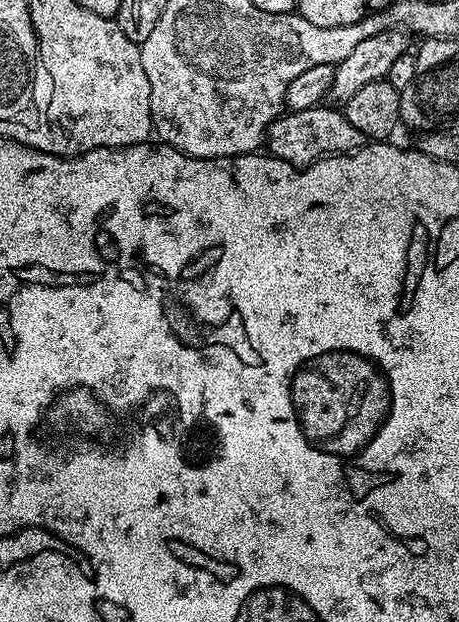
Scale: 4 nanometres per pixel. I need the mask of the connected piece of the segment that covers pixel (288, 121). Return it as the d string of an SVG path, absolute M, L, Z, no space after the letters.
M328 104L281 113L268 125L266 135L266 150L271 157L301 168L312 166L323 158L335 158L337 154L353 154L365 144L364 134L346 120L343 109Z

